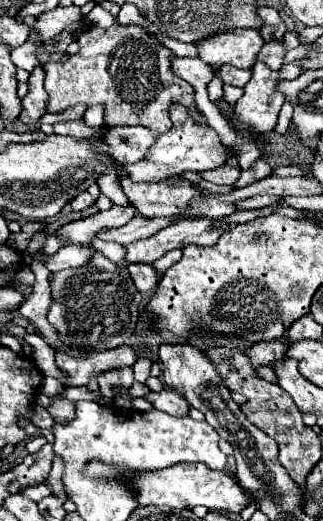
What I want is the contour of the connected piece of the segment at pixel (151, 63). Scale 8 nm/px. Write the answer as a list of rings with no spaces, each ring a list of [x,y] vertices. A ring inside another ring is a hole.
[[[120,23],[108,29],[90,27],[78,35],[76,43],[80,45],[78,53],[42,65],[46,73],[44,89],[48,93],[48,113],[62,113],[78,103],[86,107],[102,105],[104,125],[144,125],[162,135],[170,129],[170,105],[178,103],[190,111],[196,123],[206,125],[206,117],[194,101],[192,85],[180,79],[172,69],[174,53],[144,27]]]

